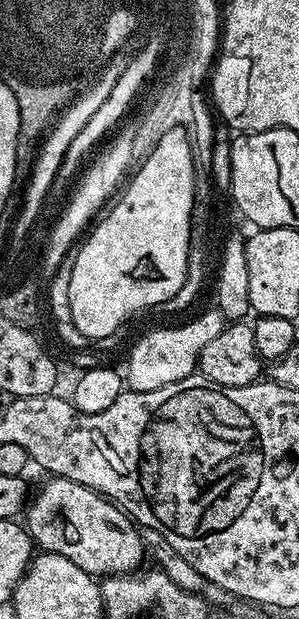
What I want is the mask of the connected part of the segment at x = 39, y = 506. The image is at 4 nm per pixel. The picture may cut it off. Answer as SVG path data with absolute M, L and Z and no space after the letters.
M52 476L37 492L35 489L26 508L27 516L26 527L37 549L62 554L62 558L70 558L74 566L82 566L82 570L94 577L107 578L131 574L137 571L143 565L140 563L146 559L146 547L136 521L119 504L78 482L67 480L65 476Z

